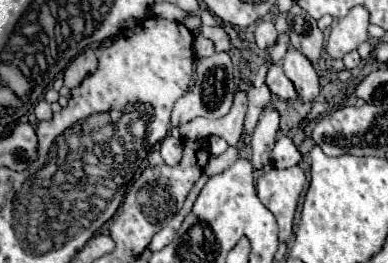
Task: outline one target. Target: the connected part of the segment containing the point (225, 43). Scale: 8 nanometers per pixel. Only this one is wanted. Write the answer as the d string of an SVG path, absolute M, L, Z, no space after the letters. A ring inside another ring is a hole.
M203 26L201 28L203 34L215 42L215 50L217 52L223 52L223 50L231 50L233 44L231 44L231 38L229 34L223 30L223 26Z

